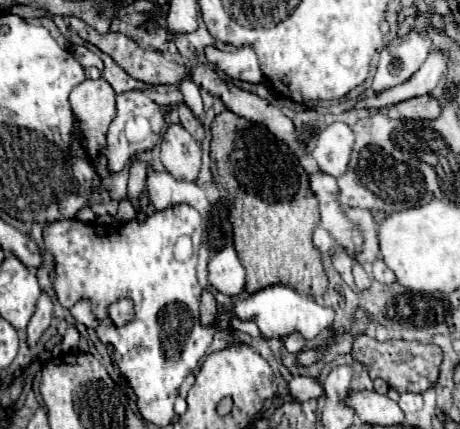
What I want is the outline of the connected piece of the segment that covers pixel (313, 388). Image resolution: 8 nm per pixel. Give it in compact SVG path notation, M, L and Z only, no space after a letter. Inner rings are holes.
M294 375L290 381L288 381L288 391L292 395L292 399L300 401L300 387L304 389L304 397L306 399L318 399L322 395L322 387L316 383L316 379L312 377L306 377L306 375ZM298 387L298 389L296 389Z

